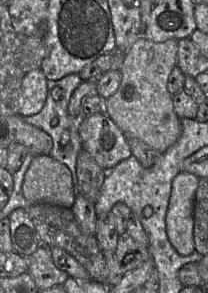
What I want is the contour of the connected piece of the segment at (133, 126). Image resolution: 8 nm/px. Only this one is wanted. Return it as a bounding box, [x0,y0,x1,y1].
[102,37,181,154]

